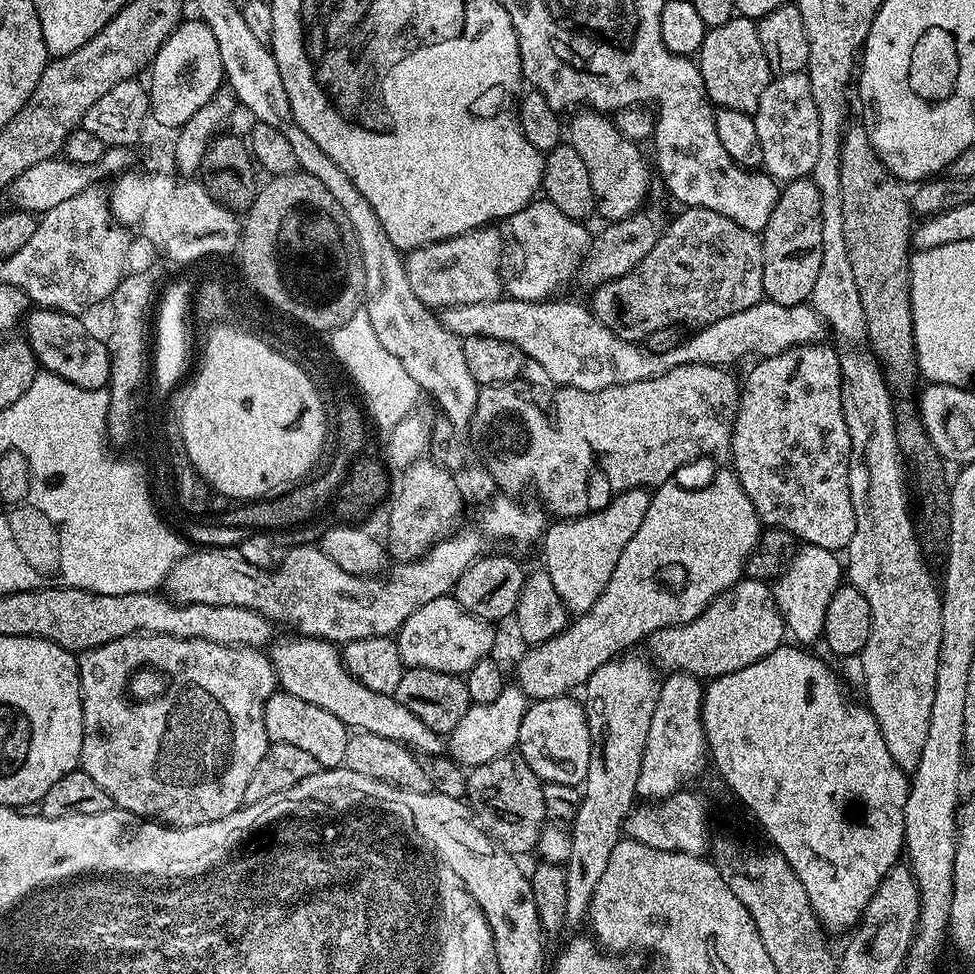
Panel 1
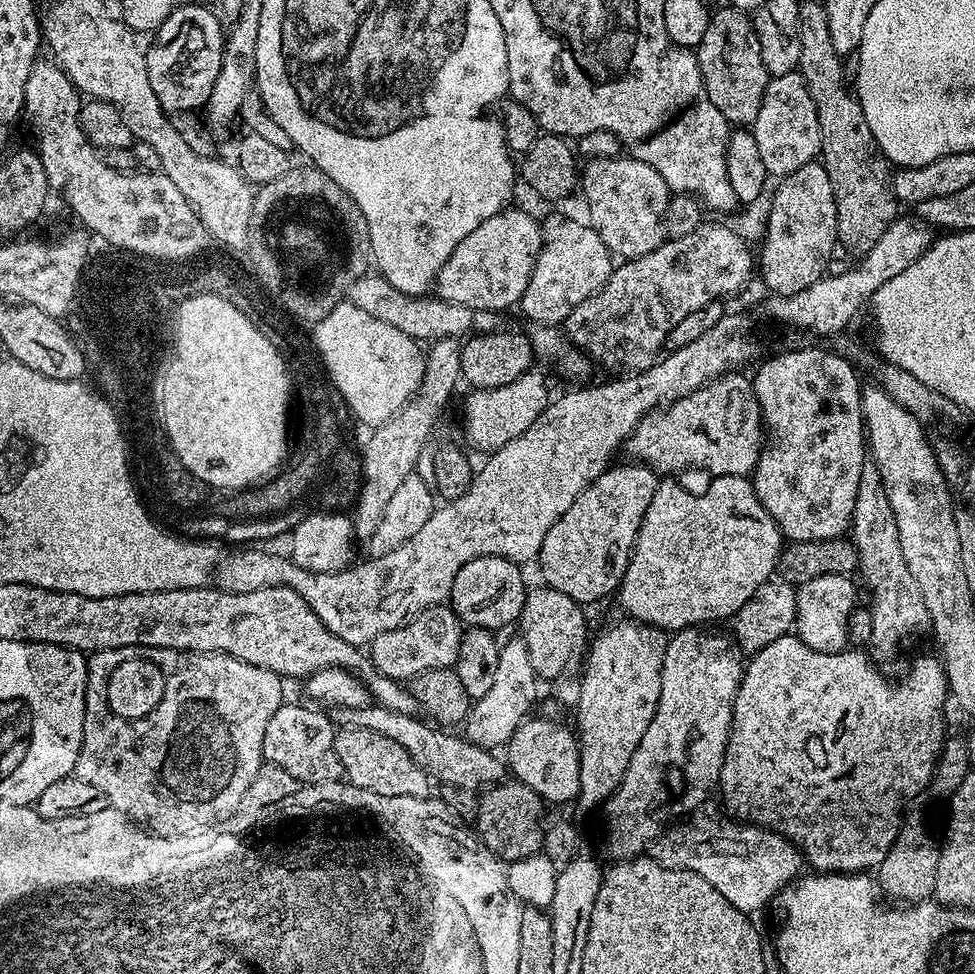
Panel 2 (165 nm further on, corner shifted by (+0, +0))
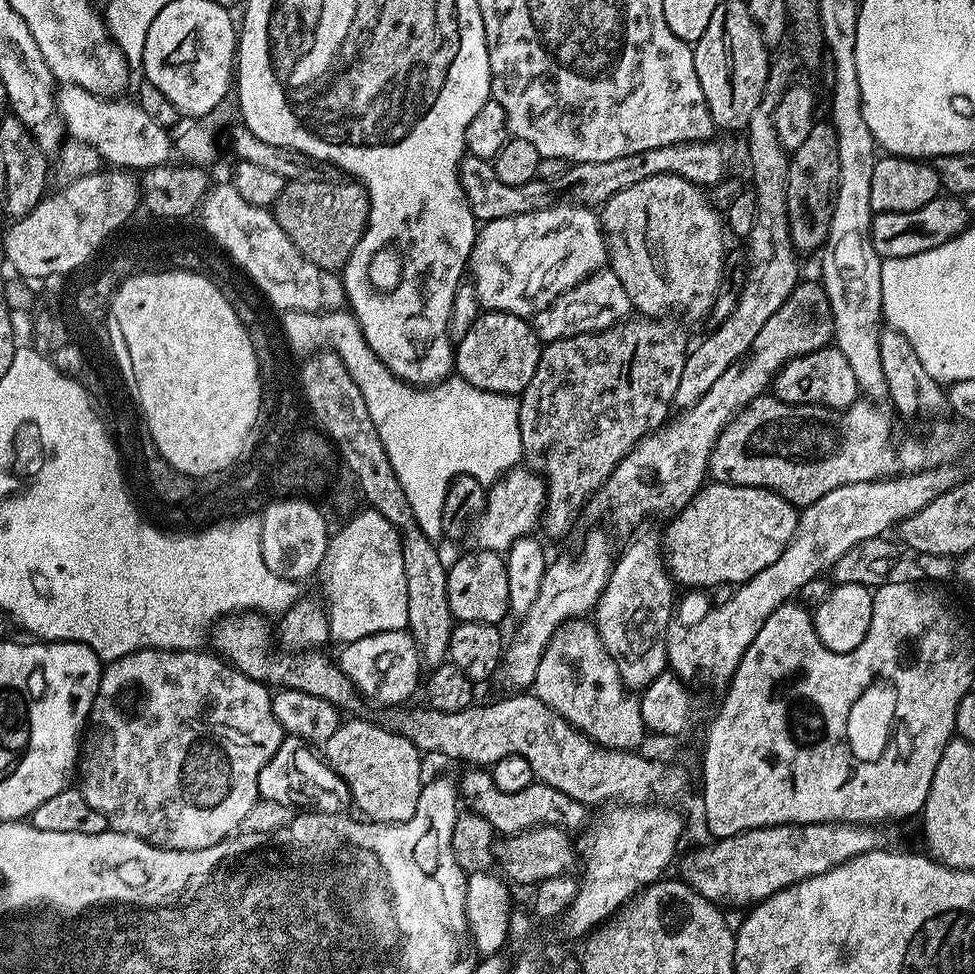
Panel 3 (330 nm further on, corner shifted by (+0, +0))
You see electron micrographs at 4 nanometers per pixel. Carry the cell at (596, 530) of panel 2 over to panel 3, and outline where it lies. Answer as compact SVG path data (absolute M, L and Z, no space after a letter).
M819 282L797 284L796 289L790 294L790 298L786 298L786 302L782 302L782 306L778 306L778 311L770 314L766 326L762 326L762 330L758 330L758 338L754 338L752 349L735 364L730 365L726 374L722 374L722 378L718 378L718 382L714 382L714 386L710 386L710 390L706 390L706 394L695 406L683 409L677 420L669 419L663 428L657 428L656 431L639 440L626 454L626 458L622 458L622 462L618 462L618 466L610 474L608 481L592 495L592 499L586 505L587 511L592 511L596 516L617 516L620 519L621 530L631 533L643 525L640 523L651 512L664 512L667 508L672 508L671 510L685 508L706 483L706 477L709 475L710 454L725 426L755 396L765 395L769 391L777 372L784 365L794 358L805 356L819 348L829 347L833 343L835 335L834 314L830 310L830 302L824 293L824 285Z

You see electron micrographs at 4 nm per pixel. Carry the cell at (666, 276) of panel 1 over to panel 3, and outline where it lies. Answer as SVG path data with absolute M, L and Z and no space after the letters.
M629 318L621 320L613 328L604 328L601 332L584 332L580 336L571 336L544 344L538 358L538 370L534 370L534 378L519 393L520 429L522 430L522 446L524 447L523 463L539 474L546 485L546 499L542 513L542 532L548 536L564 536L572 528L576 515L592 499L592 495L610 478L610 474L626 458L626 454L644 436L648 436L657 428L663 428L669 419L668 408L673 407L672 399L678 390L678 382L682 382L682 366L686 366L686 358L690 351L688 336L680 324L675 324L672 318Z

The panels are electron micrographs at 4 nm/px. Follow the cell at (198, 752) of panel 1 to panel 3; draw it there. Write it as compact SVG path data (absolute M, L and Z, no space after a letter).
M143 648L140 652L131 652L122 658L111 661L101 671L100 682L110 684L108 690L100 684L98 694L112 694L118 686L122 686L124 676L118 676L120 670L126 672L126 678L134 680L144 680L142 684L146 686L146 708L132 708L132 704L116 700L114 704L100 704L92 706L92 716L105 716L109 724L87 725L82 737L80 746L80 759L78 761L78 787L80 793L108 820L108 827L113 832L128 832L132 836L140 836L146 842L150 842L156 848L169 848L170 850L198 850L202 848L212 848L218 842L229 839L233 834L241 831L244 820L250 814L250 810L258 802L260 791L258 790L258 774L266 762L278 750L280 743L284 741L286 735L284 727L274 718L272 709L272 692L260 681L242 674L231 664L225 662L219 655L211 651L193 650L191 652L164 652L161 648Z

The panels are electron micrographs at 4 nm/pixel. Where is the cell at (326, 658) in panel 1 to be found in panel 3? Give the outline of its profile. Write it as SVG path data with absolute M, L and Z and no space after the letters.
M480 766L469 767L467 771L468 773L458 780L459 799L468 803L465 804L467 811L482 814L482 818L490 822L493 833L513 836L516 832L524 832L528 828L539 828L541 824L549 824L563 828L569 834L576 834L576 831L579 833L589 823L589 805L570 798L570 794L562 794L562 790L554 786L530 782L517 792L503 792L498 790L491 771Z

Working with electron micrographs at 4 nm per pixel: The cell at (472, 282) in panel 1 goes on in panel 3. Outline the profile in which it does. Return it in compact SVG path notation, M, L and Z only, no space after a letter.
M569 202L481 223L467 271L470 273L470 283L477 291L481 309L531 318L537 312L546 310L566 290L578 286L578 282L601 271L607 264L608 241L604 238L604 227L600 224L599 215L582 204Z

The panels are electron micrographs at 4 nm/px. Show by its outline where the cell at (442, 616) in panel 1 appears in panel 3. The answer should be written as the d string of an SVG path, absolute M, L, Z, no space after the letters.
M405 629L398 631L382 631L378 634L367 635L366 638L356 639L354 642L343 645L341 654L336 658L342 674L355 686L357 693L365 701L373 700L376 704L400 704L408 700L416 692L416 686L422 682L422 661L416 643Z

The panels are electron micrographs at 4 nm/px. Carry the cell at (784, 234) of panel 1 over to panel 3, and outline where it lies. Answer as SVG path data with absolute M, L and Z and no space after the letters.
M816 122L802 146L791 153L788 161L786 206L790 222L790 238L797 253L819 253L830 234L830 218L838 198L838 138L831 123Z

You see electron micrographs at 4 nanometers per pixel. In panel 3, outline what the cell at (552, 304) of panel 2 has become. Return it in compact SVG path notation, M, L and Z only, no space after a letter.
M601 270L578 282L578 286L566 290L546 310L531 317L530 323L538 339L549 344L562 338L580 336L584 332L601 332L604 328L613 328L621 320L629 319L633 312L630 294L626 294L626 286L618 282L618 274Z

